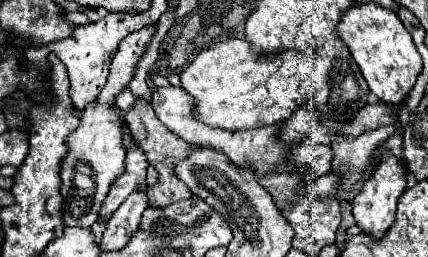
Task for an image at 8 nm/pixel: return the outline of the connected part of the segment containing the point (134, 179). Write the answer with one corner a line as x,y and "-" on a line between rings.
132,145
128,149
128,155
126,155
126,167
124,167
124,173
116,179
116,183
112,183
110,191
108,191
108,197
104,199
102,207
100,207
100,217
108,217
112,215
122,203
124,199
138,191
138,189
146,189
146,169
148,169
148,161
146,161
146,155
140,147

